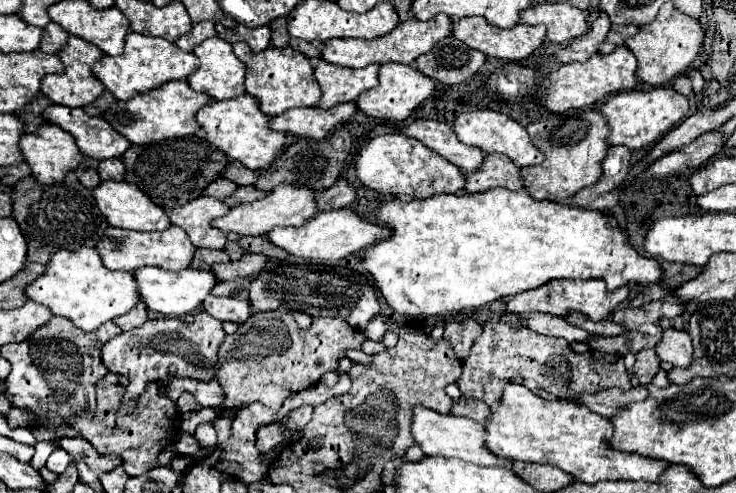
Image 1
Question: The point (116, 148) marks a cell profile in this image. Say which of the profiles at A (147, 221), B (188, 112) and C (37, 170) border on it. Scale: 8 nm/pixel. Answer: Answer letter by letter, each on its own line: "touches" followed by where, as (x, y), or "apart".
A: apart
B: touches (116, 130)
C: touches (67, 134)

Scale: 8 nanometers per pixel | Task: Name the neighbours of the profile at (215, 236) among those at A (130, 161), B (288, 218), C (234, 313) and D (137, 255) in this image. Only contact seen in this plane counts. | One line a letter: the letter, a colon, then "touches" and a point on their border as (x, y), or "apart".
A: touches (182, 204)
B: touches (217, 227)
C: apart
D: touches (186, 235)

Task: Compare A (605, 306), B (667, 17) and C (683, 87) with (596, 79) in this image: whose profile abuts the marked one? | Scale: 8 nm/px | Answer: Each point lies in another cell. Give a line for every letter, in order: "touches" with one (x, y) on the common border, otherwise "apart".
A: apart
B: touches (636, 60)
C: apart

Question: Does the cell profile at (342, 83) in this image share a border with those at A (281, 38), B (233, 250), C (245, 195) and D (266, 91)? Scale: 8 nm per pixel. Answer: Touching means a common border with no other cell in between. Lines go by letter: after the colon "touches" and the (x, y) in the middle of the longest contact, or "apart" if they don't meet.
A: apart
B: apart
C: apart
D: touches (316, 82)

